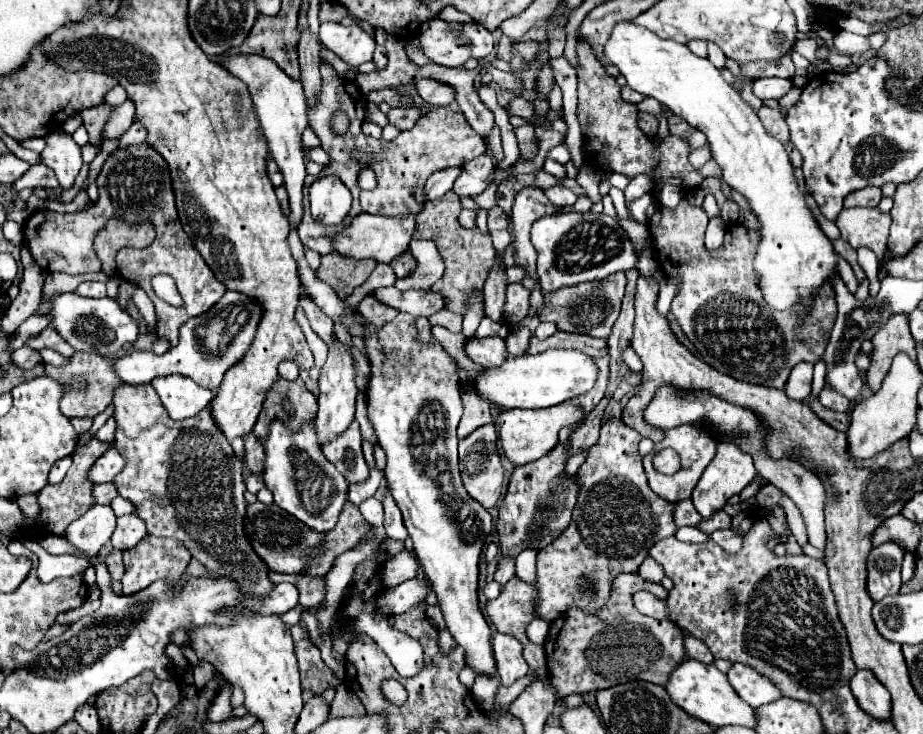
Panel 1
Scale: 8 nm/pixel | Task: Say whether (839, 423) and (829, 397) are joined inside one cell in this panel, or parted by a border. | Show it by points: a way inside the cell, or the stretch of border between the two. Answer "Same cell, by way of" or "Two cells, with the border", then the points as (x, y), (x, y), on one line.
Two cells, with the border (818, 398), (819, 402), (821, 402), (823, 406), (826, 406), (831, 410), (836, 410), (837, 412), (848, 413)

